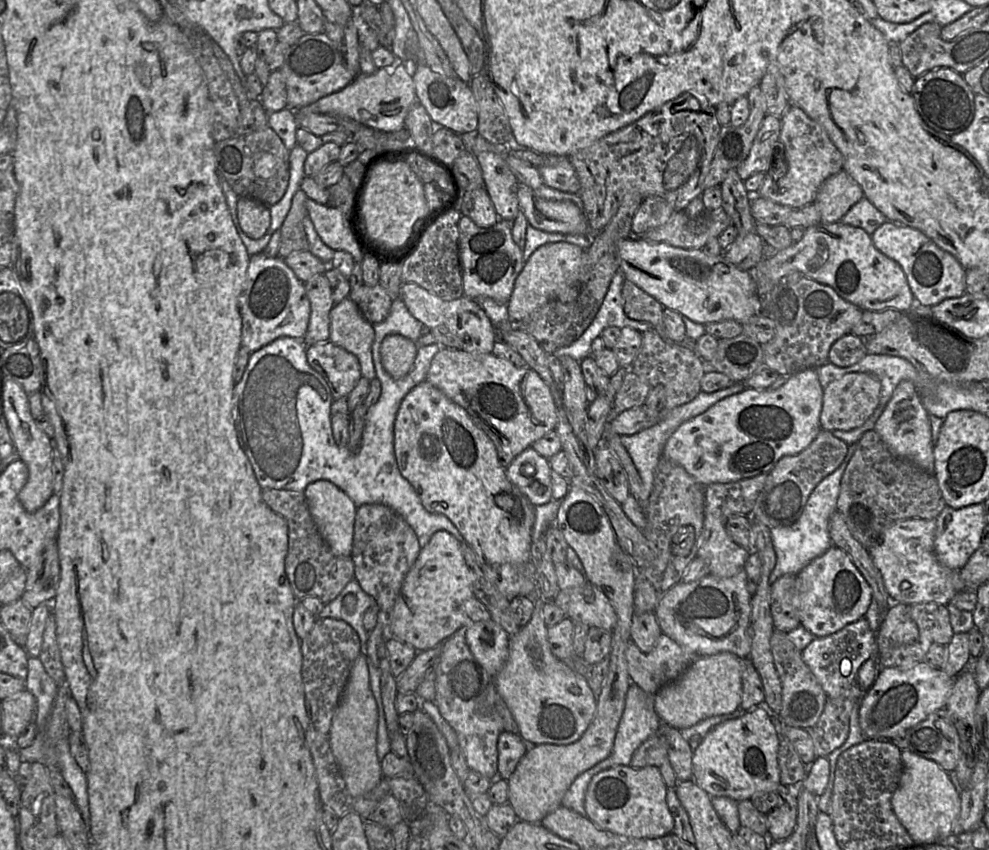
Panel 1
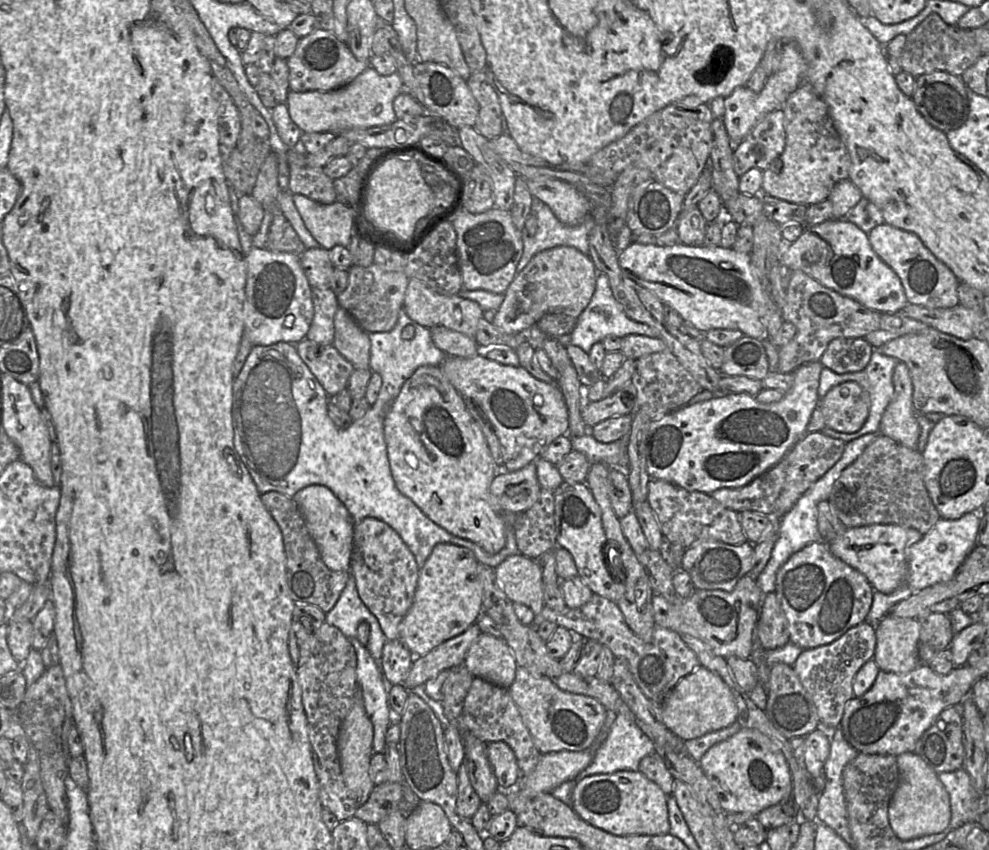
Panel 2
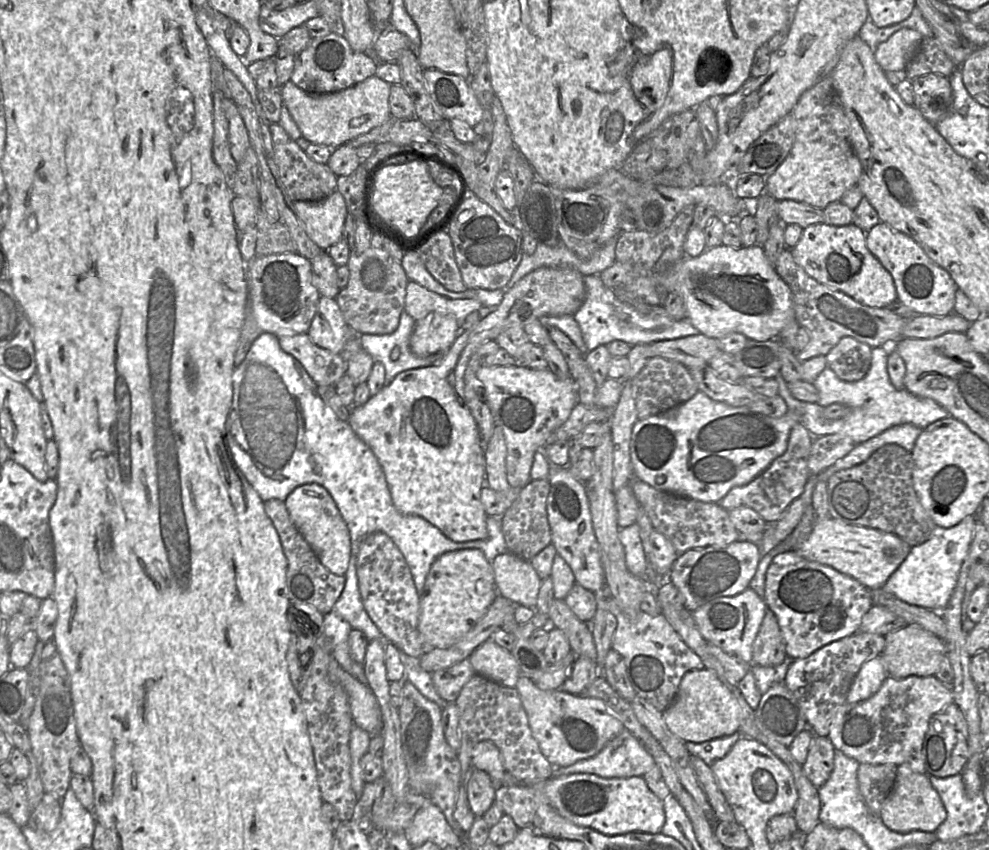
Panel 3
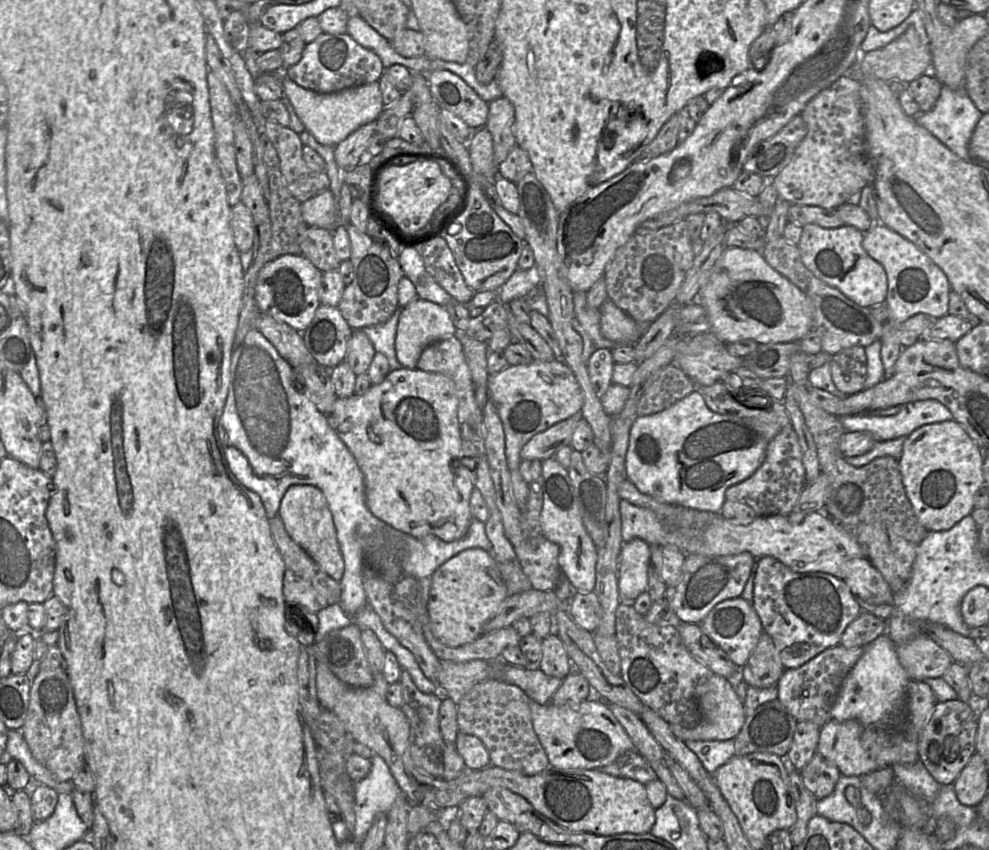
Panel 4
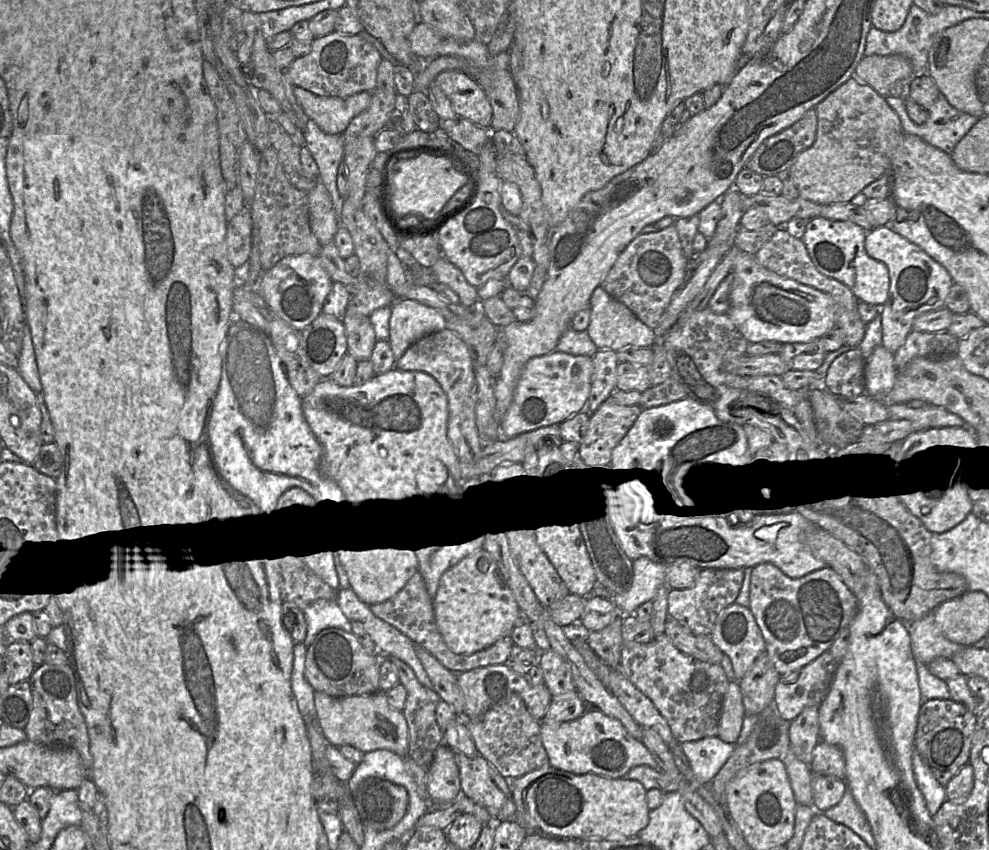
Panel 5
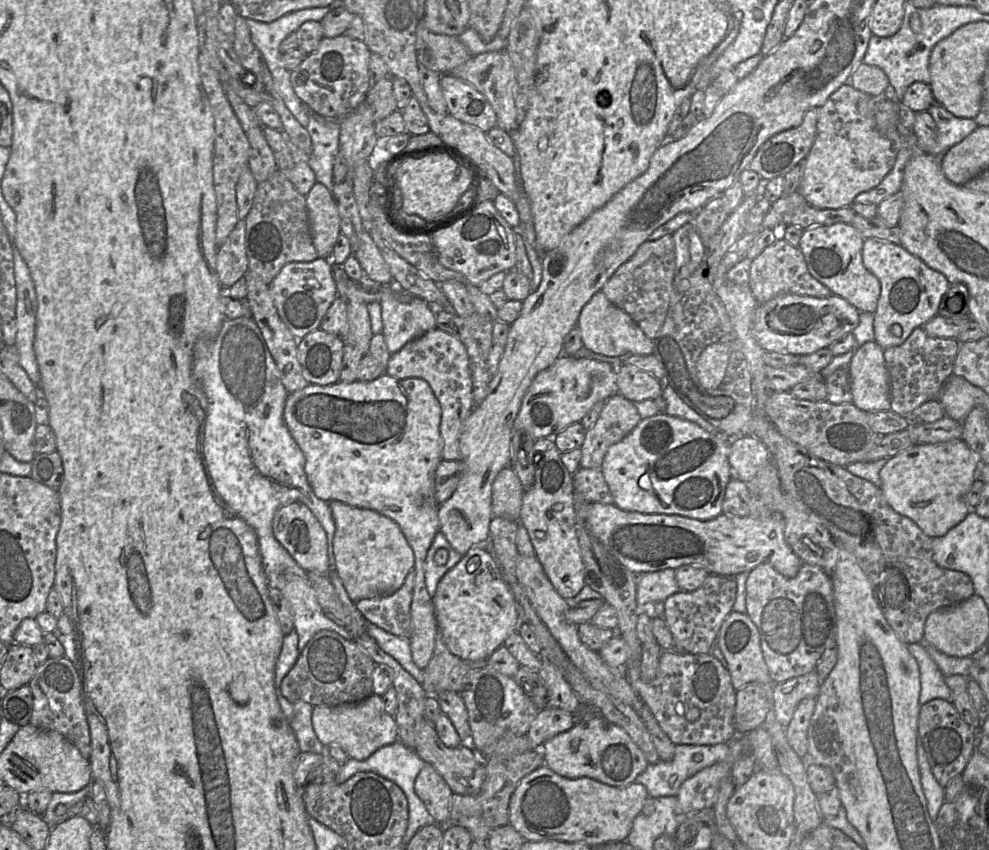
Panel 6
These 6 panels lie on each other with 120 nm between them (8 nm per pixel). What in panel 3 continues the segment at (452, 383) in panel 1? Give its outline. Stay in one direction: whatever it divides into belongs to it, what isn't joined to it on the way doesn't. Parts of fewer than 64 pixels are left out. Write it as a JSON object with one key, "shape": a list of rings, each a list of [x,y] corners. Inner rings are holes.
{"shape":[[[523,365],[486,366],[476,372],[484,387],[491,413],[503,431],[507,447],[506,475],[511,488],[522,489],[531,480],[534,455],[547,445],[551,433],[562,426],[578,401],[578,389],[570,376],[560,378],[550,369],[536,370]]]}

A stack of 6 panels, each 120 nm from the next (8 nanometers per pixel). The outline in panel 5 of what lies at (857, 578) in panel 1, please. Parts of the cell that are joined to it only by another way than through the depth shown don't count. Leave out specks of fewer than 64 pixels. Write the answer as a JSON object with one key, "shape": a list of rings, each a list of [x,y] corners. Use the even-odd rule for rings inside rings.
{"shape":[[[762,563],[754,566],[751,572],[748,608],[761,630],[765,652],[771,659],[775,670],[783,676],[809,664],[829,650],[840,632],[854,618],[857,611],[857,600],[842,582],[840,576],[829,567],[793,579],[786,576],[775,565]]]}

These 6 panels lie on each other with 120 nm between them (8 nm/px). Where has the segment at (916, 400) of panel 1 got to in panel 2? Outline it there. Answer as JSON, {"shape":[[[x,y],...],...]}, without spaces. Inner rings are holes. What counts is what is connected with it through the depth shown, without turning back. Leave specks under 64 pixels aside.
{"shape":[[[899,361],[897,363],[893,371],[892,379],[895,391],[891,402],[884,411],[879,431],[906,447],[916,449],[920,435],[920,426],[917,421],[918,414],[913,404],[913,384],[910,371],[905,362]]]}

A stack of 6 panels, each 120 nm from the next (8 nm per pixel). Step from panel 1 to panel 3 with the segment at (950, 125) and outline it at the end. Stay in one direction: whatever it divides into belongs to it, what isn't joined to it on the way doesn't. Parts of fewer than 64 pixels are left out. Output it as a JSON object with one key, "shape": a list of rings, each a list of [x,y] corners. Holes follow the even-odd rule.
{"shape":[[[929,73],[912,82],[914,106],[930,123],[937,123],[952,109],[953,93],[948,77]]]}

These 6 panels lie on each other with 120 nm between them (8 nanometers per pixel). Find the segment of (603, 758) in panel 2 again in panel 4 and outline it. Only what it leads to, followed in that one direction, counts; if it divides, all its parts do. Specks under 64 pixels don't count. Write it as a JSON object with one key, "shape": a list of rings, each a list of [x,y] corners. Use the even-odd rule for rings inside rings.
{"shape":[[[636,750],[625,752],[611,764],[598,770],[615,777],[630,778],[643,785],[657,779],[648,762]]]}

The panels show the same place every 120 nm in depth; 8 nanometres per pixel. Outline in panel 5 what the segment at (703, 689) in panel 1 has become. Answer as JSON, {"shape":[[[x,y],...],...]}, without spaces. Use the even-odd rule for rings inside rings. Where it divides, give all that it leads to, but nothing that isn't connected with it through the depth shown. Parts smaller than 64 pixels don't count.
{"shape":[[[729,681],[722,700],[717,737],[725,743],[736,744],[744,718],[738,681]]]}

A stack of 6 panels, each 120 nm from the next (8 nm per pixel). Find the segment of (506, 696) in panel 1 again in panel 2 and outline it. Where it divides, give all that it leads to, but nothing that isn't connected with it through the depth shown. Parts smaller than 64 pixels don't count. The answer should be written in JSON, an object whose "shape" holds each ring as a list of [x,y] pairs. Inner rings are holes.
{"shape":[[[520,553],[508,556],[495,569],[503,591],[512,602],[531,608],[538,615],[544,608],[542,567]],[[519,666],[508,691],[541,754],[562,750],[578,752],[589,748],[606,719],[607,710],[596,699],[563,691],[548,677],[531,674]]]}

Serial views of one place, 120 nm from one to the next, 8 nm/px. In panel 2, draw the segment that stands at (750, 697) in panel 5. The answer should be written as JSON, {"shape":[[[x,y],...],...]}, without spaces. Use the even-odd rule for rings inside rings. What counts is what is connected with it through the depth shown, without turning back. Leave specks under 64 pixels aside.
{"shape":[[[775,592],[764,596],[756,638],[766,651],[783,647],[790,641],[788,621]]]}

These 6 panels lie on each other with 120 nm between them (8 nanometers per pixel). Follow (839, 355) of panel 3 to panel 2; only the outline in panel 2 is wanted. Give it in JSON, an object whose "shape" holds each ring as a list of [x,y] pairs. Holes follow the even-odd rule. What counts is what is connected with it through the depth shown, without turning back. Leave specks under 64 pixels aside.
{"shape":[[[840,337],[830,342],[820,362],[838,374],[857,372],[868,365],[873,351],[864,337]]]}

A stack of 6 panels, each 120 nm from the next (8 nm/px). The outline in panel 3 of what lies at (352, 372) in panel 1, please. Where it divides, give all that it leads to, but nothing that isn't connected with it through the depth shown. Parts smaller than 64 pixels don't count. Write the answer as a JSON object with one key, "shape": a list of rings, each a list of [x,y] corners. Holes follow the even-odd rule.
{"shape":[[[307,334],[278,337],[281,349],[293,356],[319,385],[333,385],[347,372],[347,360],[315,345]]]}

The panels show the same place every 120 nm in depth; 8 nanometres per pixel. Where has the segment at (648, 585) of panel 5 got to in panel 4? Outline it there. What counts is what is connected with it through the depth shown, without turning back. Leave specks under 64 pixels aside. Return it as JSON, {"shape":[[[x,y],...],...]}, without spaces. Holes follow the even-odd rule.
{"shape":[[[635,538],[625,542],[619,559],[618,590],[620,602],[633,603],[643,592],[648,591],[648,566],[650,560],[649,544],[642,539]]]}

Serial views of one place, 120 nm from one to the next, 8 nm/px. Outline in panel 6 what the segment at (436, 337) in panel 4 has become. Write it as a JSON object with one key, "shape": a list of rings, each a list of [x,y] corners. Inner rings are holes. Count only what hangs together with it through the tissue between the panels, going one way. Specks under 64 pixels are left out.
{"shape":[[[395,283],[389,285],[379,303],[383,322],[382,335],[391,354],[436,328],[433,306],[406,293]]]}

